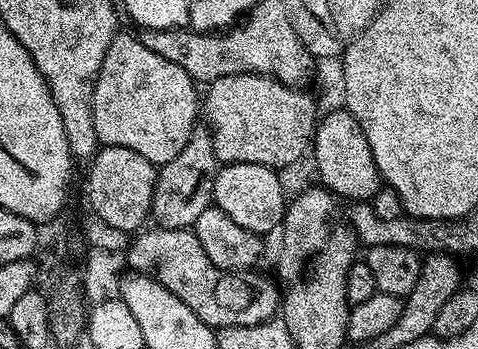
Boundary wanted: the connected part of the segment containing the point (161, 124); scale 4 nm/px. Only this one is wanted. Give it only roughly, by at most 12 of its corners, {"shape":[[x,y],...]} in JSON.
{"shape":[[116,32],[91,100],[100,146],[157,167],[189,143],[201,93]]}

